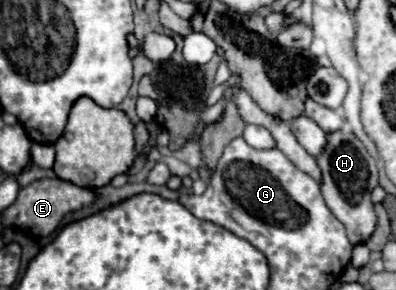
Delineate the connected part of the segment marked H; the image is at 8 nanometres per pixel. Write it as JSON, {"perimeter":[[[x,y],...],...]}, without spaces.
{"perimeter":[[[336,131],[328,135],[328,147],[324,149],[324,155],[320,155],[320,159],[316,161],[322,169],[320,189],[326,199],[326,205],[334,213],[334,217],[346,227],[350,243],[360,245],[368,241],[368,237],[374,233],[376,227],[374,203],[370,201],[372,189],[378,185],[378,169],[374,159],[368,155],[362,141],[358,141],[352,133]]]}

